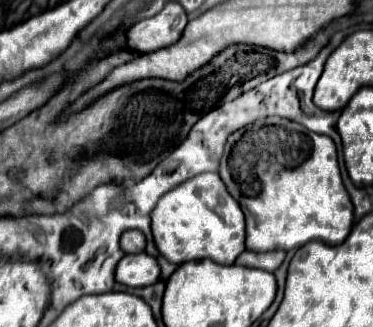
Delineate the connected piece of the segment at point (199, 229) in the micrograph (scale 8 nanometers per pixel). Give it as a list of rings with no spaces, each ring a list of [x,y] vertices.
[[[217,172],[197,174],[163,194],[151,212],[151,230],[157,250],[173,264],[203,258],[211,258],[217,264],[233,264],[245,250],[243,212]]]

